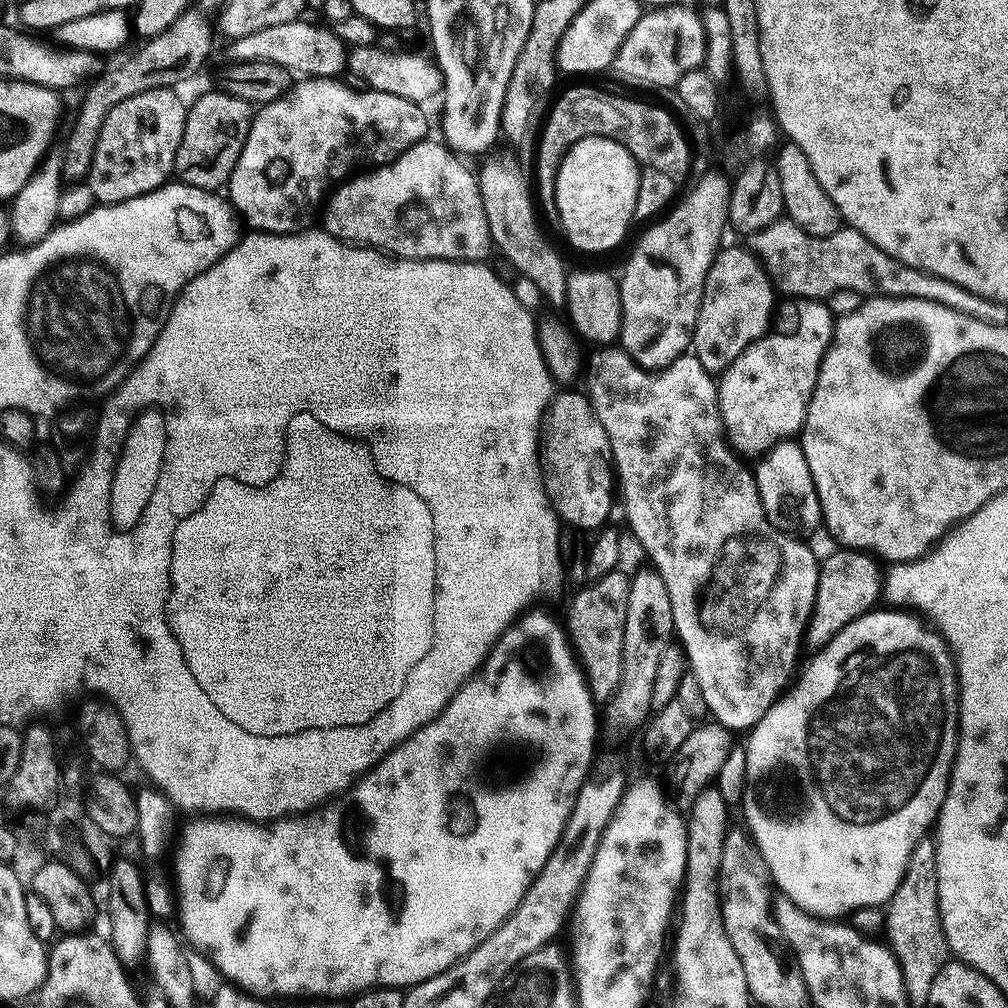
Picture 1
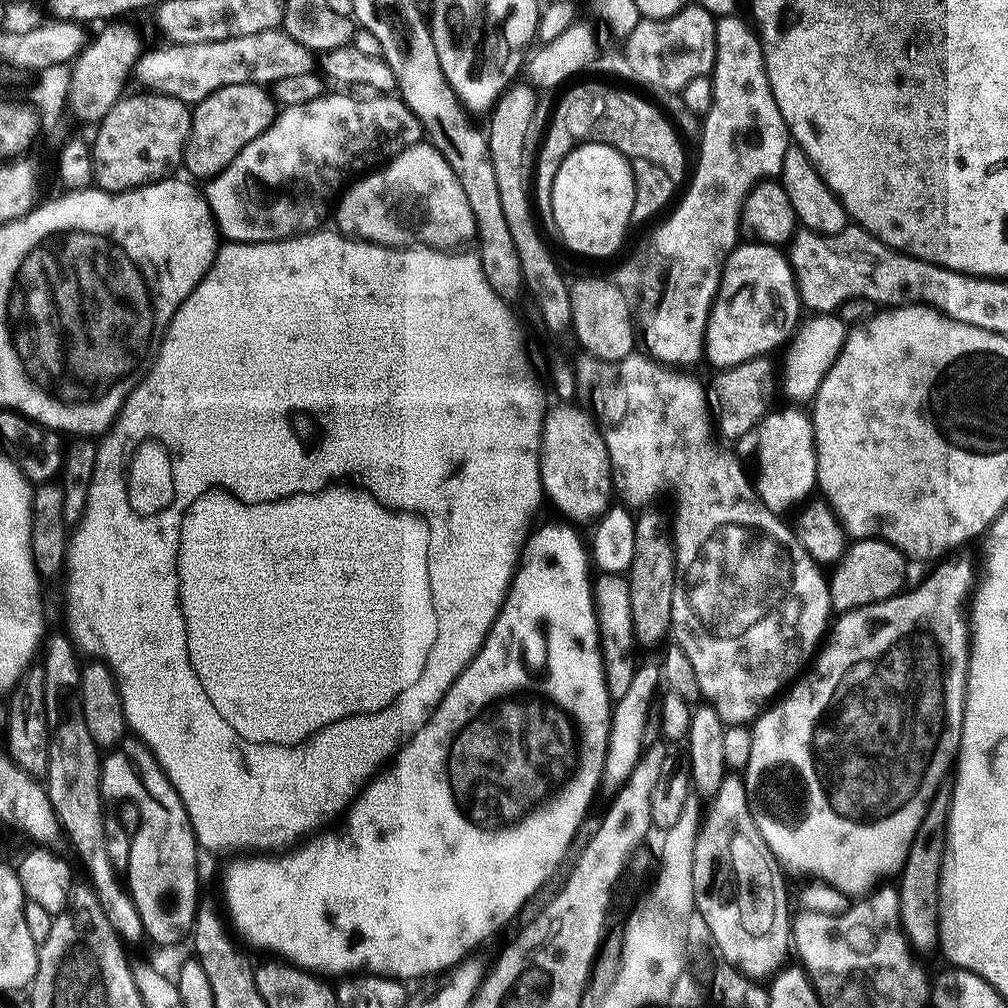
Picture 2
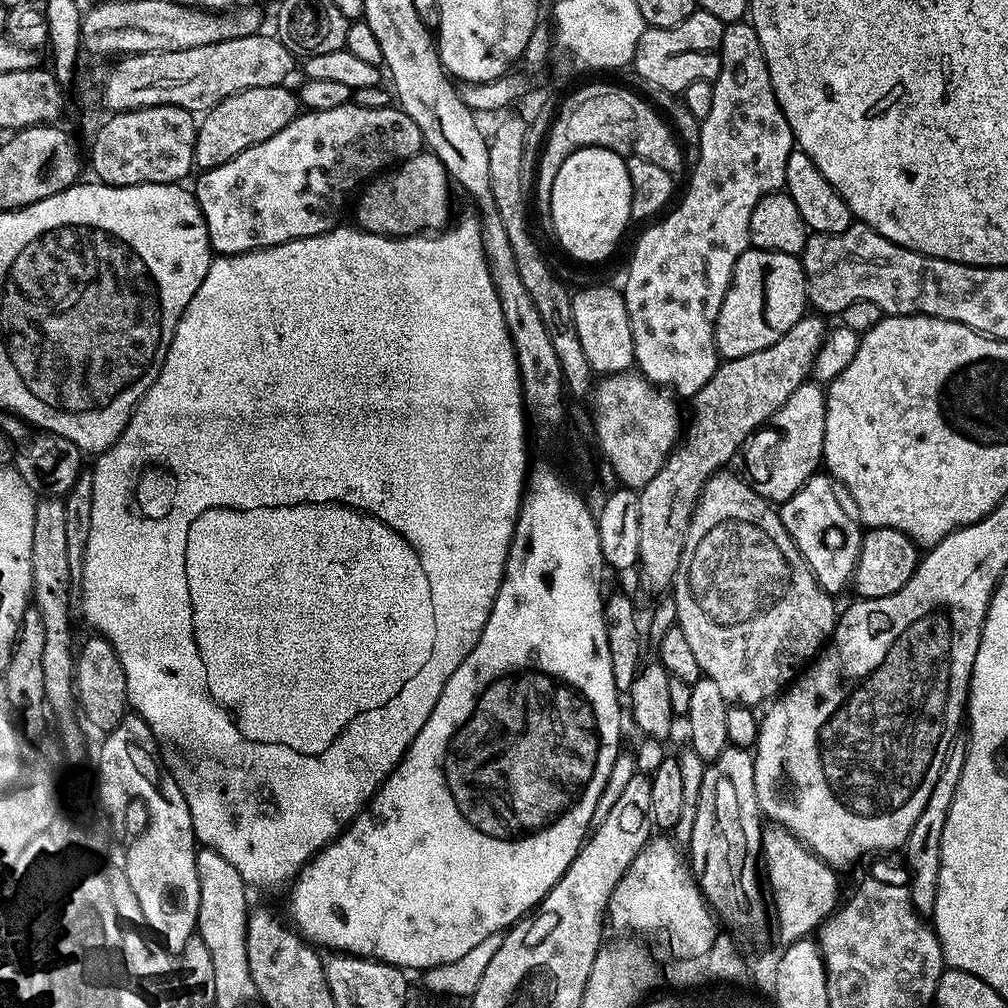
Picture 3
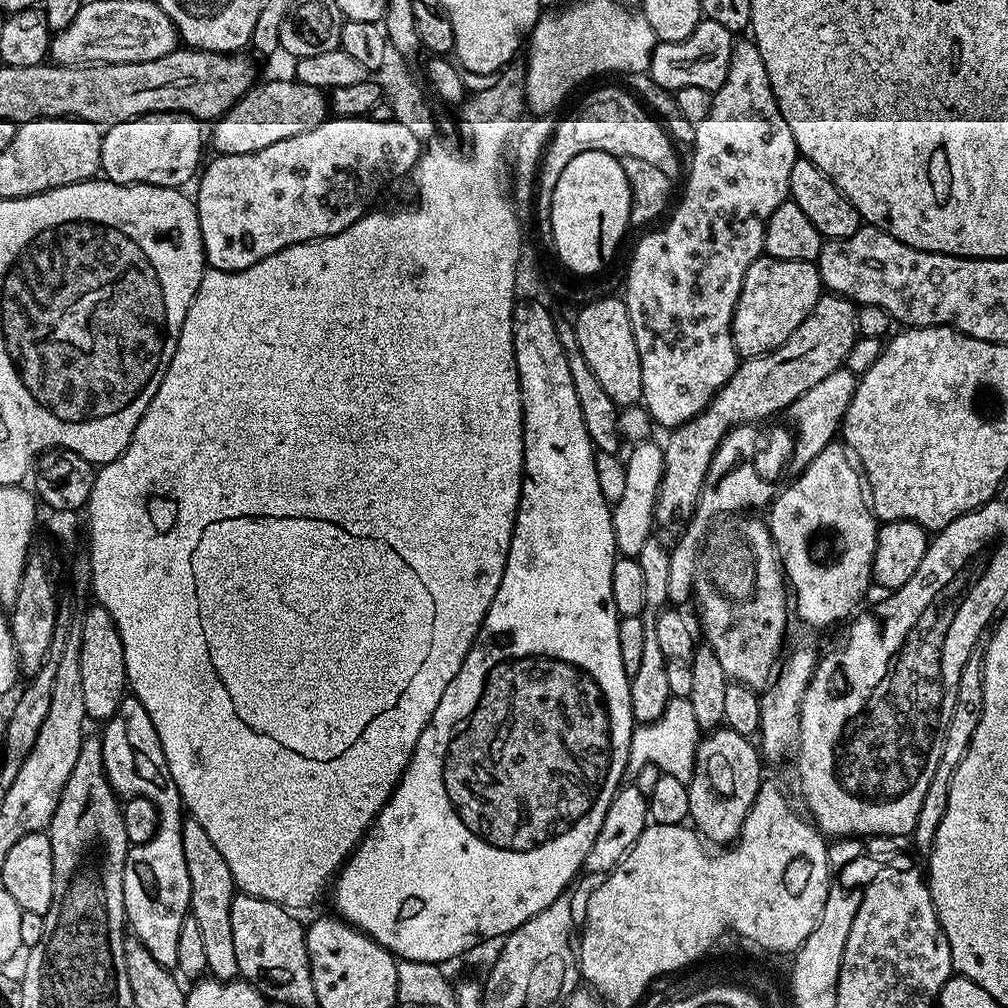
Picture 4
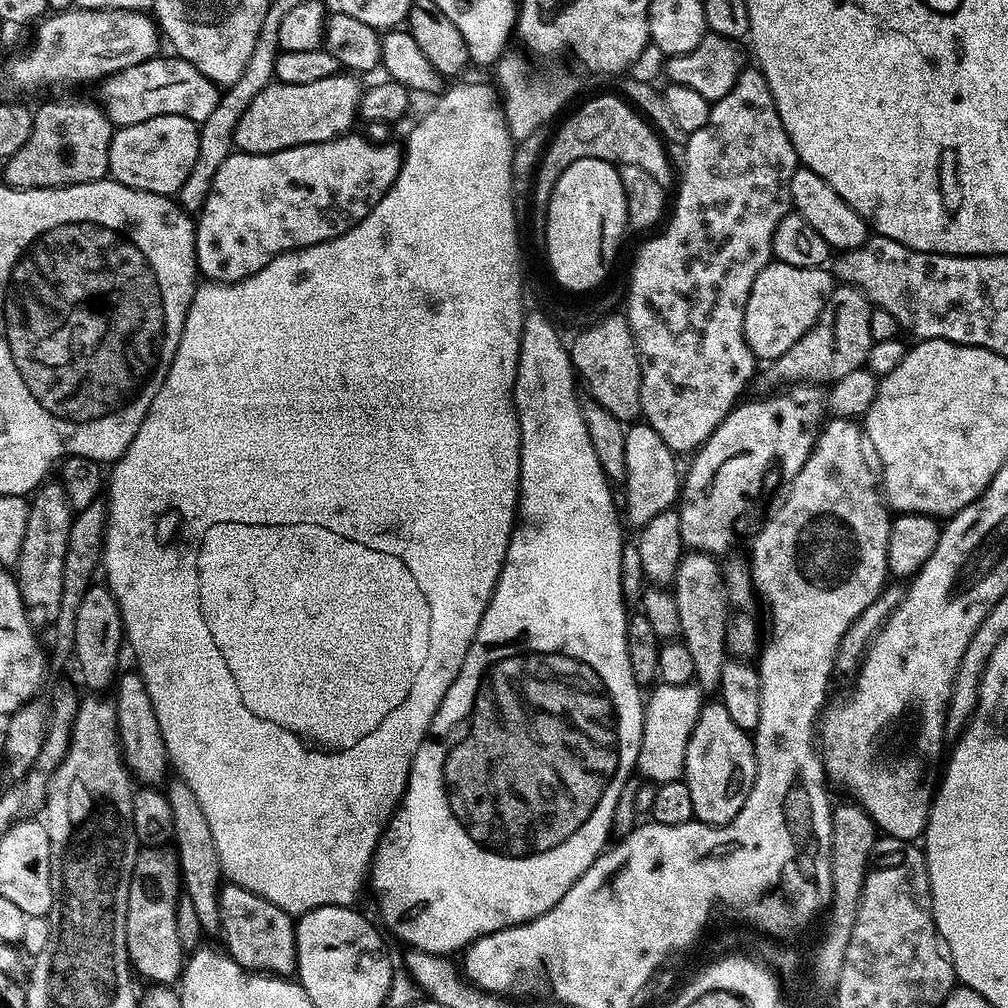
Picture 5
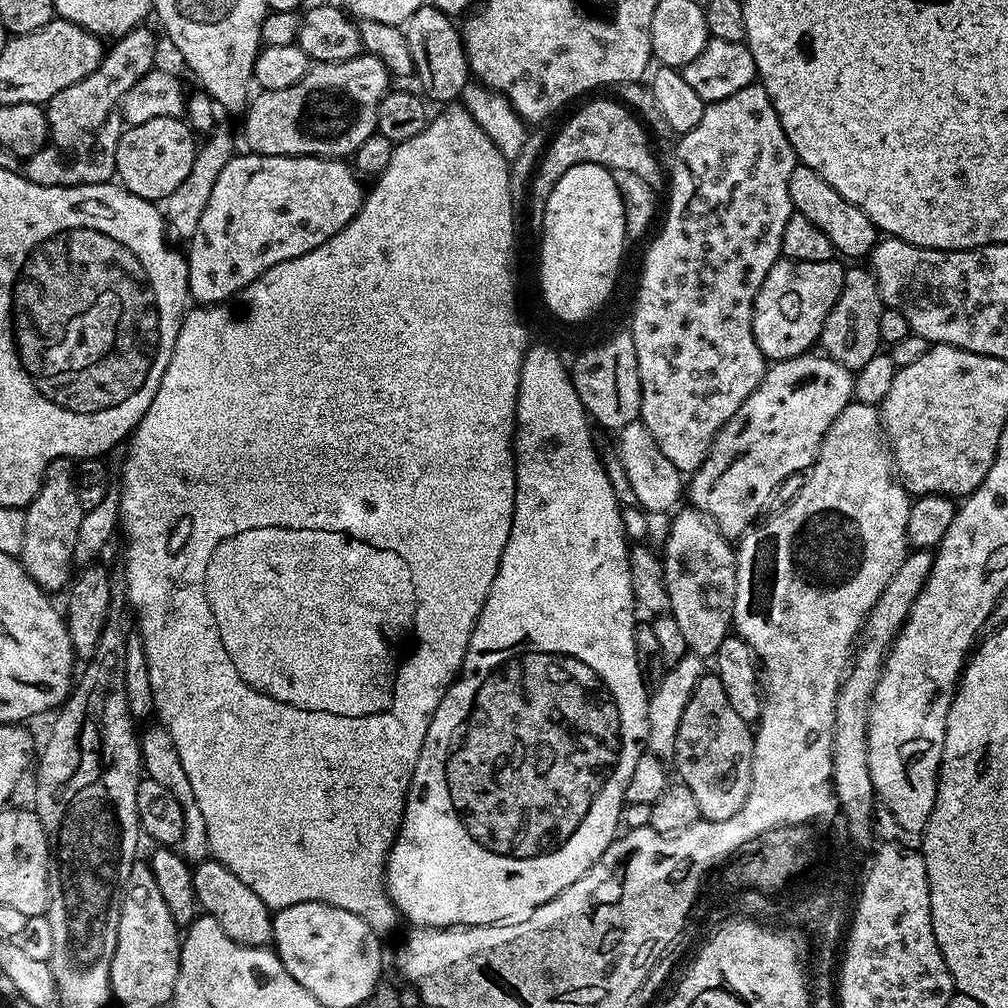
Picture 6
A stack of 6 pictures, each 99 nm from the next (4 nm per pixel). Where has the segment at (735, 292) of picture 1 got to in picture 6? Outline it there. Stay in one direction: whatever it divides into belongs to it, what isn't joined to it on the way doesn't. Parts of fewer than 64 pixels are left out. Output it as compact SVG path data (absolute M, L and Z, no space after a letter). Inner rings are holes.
M833 258L826 262L798 262L797 260L779 259L776 264L766 274L766 282L762 282L762 286L756 295L754 302L754 310L752 311L752 329L754 330L754 338L758 342L758 350L762 350L765 361L775 362L777 360L789 360L795 356L803 356L809 351L811 344L815 345L819 341L822 334L822 326L826 322L826 318L830 314L830 310L834 306L834 302L838 302L838 294L844 288L844 274L846 271L845 265L840 265L839 259Z

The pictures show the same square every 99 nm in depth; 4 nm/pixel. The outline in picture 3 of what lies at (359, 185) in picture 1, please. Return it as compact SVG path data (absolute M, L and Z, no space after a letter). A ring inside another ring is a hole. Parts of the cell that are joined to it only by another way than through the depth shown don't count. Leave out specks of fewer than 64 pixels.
M421 152L394 171L373 179L359 195L357 225L380 235L421 235L441 231L450 216L450 177L438 157Z

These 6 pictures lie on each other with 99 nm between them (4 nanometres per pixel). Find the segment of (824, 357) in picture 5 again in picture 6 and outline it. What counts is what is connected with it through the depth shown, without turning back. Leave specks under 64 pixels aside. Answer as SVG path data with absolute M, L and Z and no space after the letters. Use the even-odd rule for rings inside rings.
M849 267L844 274L844 288L838 294L838 302L834 302L834 306L822 326L822 334L818 344L819 347L824 347L821 348L823 355L829 356L831 360L842 366L846 366L848 371L853 374L859 372L862 366L866 366L866 362L870 362L870 358L874 358L881 351L878 318L882 318L884 308L884 301L880 298L880 287L876 285L876 278L871 271L867 267Z

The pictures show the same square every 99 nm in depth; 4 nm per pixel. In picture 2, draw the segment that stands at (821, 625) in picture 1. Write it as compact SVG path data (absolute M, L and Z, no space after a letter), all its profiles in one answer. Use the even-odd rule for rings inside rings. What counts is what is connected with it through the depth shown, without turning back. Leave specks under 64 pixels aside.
M858 540L849 543L844 555L836 561L830 572L828 593L833 613L853 612L856 608L865 608L868 604L877 604L891 596L899 596L905 587L908 567L910 564L904 553L884 540Z

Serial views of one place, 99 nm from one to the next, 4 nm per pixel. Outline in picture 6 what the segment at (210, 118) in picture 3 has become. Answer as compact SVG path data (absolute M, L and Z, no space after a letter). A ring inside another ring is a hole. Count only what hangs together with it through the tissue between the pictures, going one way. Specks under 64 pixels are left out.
M361 54L354 57L353 60L347 60L346 62L334 62L333 64L313 63L311 67L309 67L308 73L306 73L293 88L287 88L286 90L270 90L269 92L260 90L251 97L250 103L246 109L246 115L243 117L243 119L245 118L244 140L252 147L249 149L257 156L324 156L328 160L352 158L348 156L354 155L356 151L359 153L361 149L363 149L365 142L378 131L376 123L378 122L380 103L384 101L385 94L390 91L388 80L390 81L389 70L376 56Z

